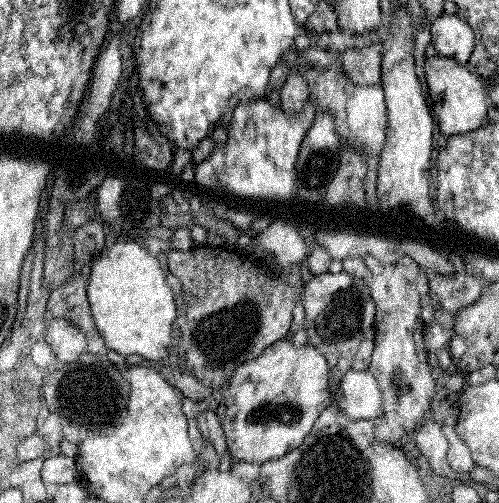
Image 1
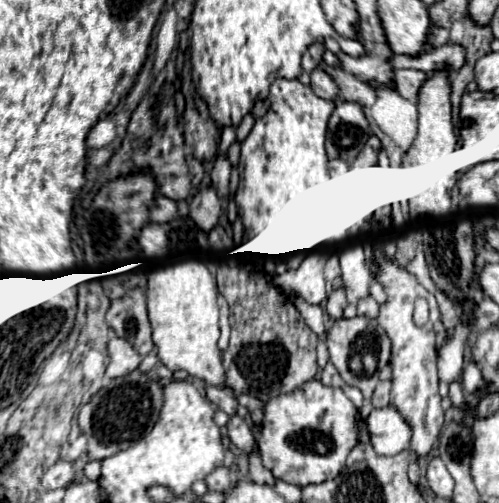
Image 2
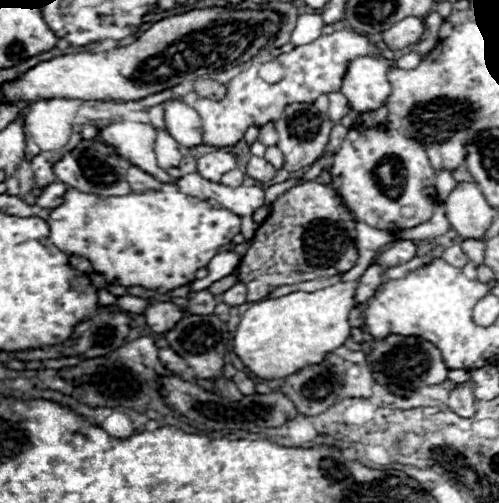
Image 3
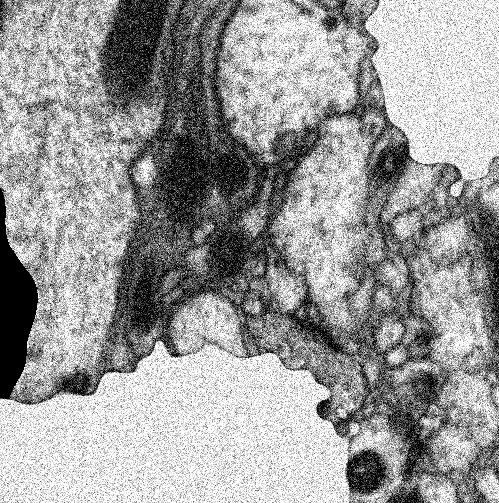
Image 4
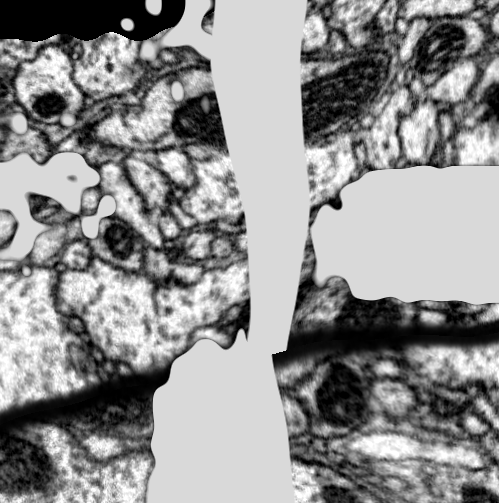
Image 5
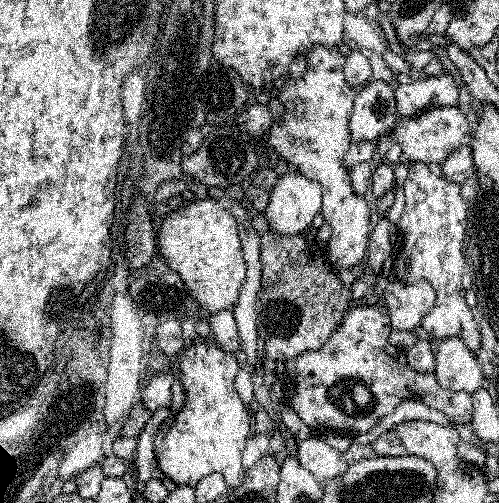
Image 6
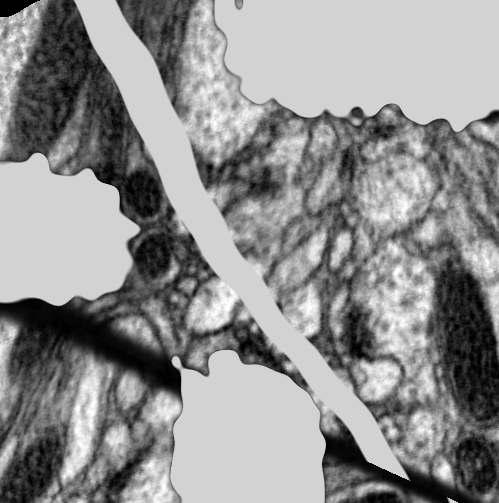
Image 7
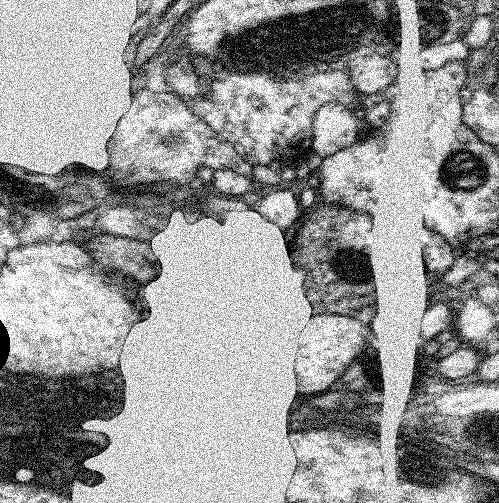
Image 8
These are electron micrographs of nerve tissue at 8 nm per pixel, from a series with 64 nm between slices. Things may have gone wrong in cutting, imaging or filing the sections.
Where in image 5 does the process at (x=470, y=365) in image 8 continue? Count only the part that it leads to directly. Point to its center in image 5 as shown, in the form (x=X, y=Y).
(x=394, y=396)

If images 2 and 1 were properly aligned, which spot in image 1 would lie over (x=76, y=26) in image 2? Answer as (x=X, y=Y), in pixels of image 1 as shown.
(x=16, y=54)

